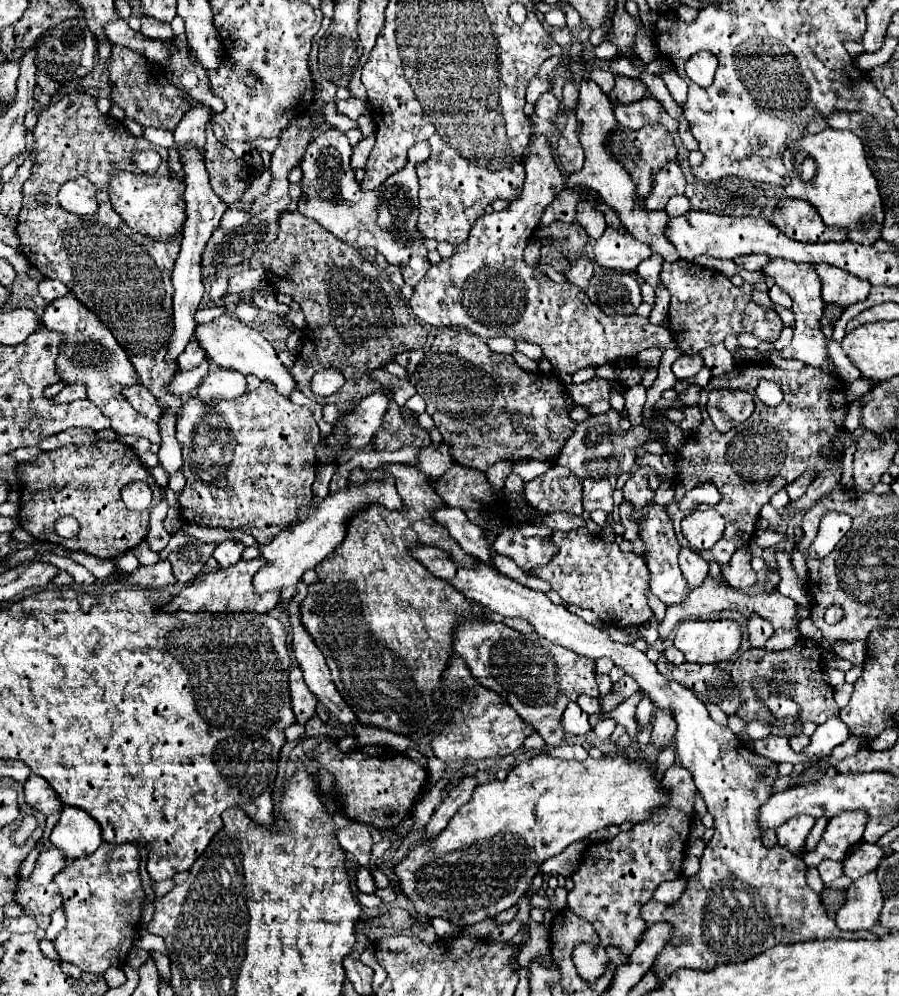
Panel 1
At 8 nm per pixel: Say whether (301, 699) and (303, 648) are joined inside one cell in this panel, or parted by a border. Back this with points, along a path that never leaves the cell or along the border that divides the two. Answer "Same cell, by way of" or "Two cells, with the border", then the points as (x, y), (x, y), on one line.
Two cells, with the border (294, 662), (302, 669), (304, 680), (310, 692), (317, 698), (317, 703)

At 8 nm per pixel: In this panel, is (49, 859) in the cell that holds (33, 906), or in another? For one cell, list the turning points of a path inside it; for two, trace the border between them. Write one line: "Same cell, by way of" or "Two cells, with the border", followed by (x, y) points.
Two cells, with the border (29, 878), (32, 881), (32, 884), (38, 886), (45, 886), (48, 885), (50, 882), (54, 881)

